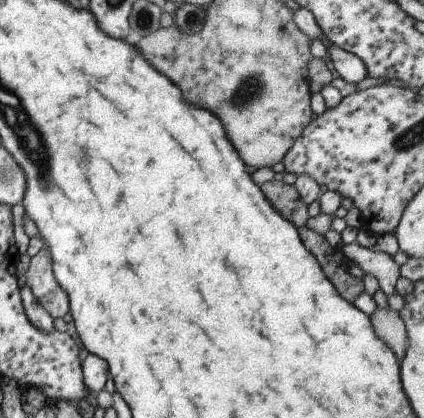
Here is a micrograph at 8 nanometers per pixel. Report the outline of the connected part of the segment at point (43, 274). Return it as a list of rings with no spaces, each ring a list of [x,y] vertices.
[[[43,248],[33,256],[27,271],[27,283],[37,303],[51,315],[53,319],[63,318],[69,312],[67,295],[55,283],[51,271],[51,255]]]

